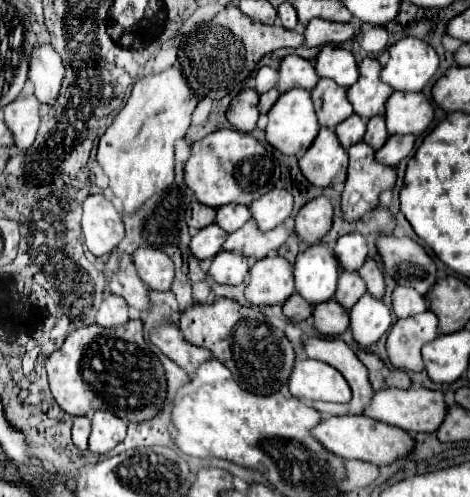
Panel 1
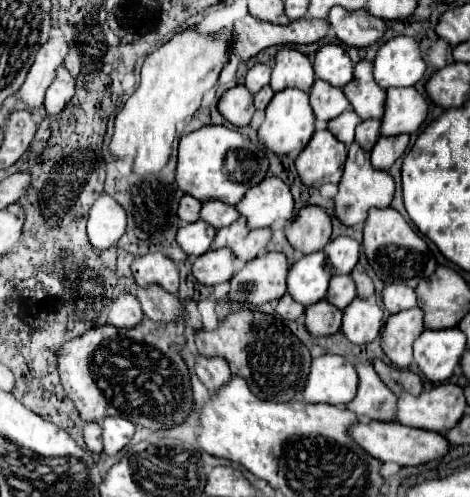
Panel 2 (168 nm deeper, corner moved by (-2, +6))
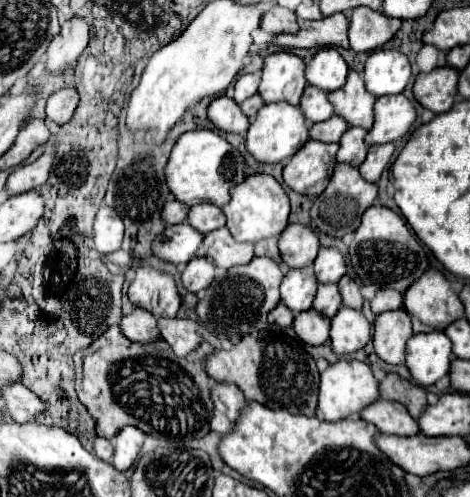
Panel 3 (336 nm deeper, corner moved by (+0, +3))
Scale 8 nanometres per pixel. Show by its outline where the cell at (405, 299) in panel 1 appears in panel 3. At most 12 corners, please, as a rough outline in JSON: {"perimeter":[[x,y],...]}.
{"perimeter":[[382,289],[370,301],[374,315],[400,309],[404,297]]}

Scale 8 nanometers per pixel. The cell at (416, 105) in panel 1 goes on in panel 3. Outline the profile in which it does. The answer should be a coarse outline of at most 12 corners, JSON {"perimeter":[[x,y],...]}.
{"perimeter":[[402,93],[378,97],[368,145],[398,141],[416,111]]}

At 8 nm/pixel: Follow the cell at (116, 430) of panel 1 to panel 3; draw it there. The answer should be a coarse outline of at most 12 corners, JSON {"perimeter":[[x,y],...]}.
{"perimeter":[[124,427],[114,439],[112,465],[128,471],[140,457],[144,433]]}

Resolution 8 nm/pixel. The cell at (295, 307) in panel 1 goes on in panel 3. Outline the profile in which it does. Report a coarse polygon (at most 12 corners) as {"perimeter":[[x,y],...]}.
{"perimeter":[[284,303],[268,313],[268,323],[290,327],[294,315]]}

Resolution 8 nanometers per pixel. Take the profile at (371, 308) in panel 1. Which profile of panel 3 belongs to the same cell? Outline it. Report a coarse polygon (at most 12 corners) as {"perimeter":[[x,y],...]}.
{"perimeter":[[342,307],[332,317],[332,351],[362,349],[372,327],[362,311]]}

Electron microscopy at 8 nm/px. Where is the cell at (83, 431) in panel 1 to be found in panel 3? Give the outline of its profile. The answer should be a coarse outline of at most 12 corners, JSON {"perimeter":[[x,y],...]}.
{"perimeter":[[104,437],[94,441],[94,453],[102,461],[112,459],[112,443]]}

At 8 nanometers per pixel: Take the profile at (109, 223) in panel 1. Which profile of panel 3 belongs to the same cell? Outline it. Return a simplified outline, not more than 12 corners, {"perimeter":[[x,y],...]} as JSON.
{"perimeter":[[102,205],[94,221],[96,249],[120,249],[124,223]]}

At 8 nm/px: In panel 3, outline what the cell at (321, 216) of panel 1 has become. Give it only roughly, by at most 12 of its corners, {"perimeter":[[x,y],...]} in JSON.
{"perimeter":[[288,225],[278,237],[288,269],[312,265],[318,237],[304,225]]}

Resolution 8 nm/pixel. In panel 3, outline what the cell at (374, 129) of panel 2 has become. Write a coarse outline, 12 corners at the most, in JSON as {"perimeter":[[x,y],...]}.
{"perimeter":[[350,127],[336,161],[358,167],[366,159],[368,131]]}

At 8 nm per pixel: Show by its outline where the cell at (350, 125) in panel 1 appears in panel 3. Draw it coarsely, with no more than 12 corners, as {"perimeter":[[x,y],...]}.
{"perimeter":[[342,117],[314,123],[308,135],[322,143],[338,143],[348,129]]}

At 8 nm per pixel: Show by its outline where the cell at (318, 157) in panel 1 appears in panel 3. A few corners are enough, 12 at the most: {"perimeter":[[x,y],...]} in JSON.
{"perimeter":[[310,139],[284,167],[284,183],[320,195],[338,143]]}

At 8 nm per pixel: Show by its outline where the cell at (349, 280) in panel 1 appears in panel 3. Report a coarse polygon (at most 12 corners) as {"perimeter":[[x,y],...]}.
{"perimeter":[[320,285],[312,307],[334,317],[342,305],[338,285]]}

